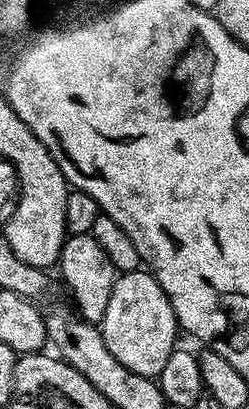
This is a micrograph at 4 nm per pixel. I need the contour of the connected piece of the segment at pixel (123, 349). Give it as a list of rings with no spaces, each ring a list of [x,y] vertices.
[[[148,271],[123,273],[111,287],[111,300],[107,302],[107,315],[99,323],[107,351],[135,375],[156,379],[163,371],[167,358],[178,344],[177,316],[159,283]]]

